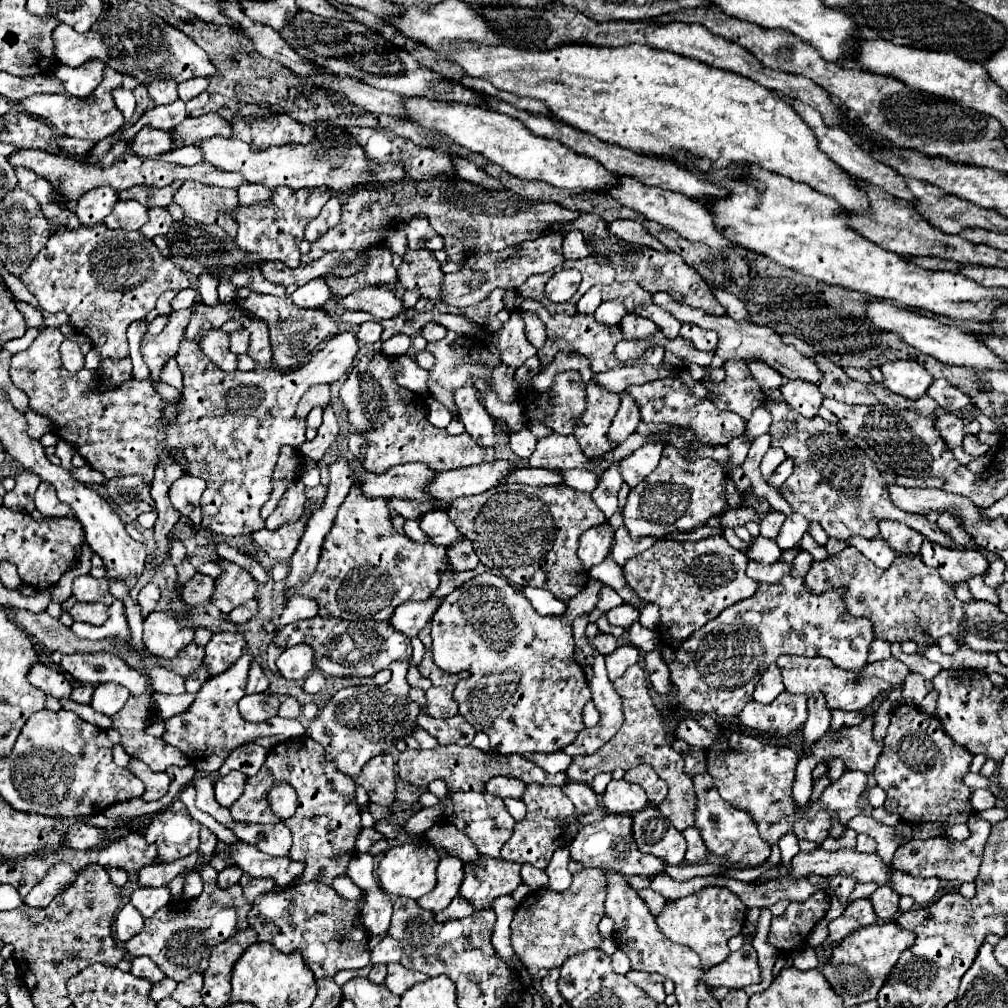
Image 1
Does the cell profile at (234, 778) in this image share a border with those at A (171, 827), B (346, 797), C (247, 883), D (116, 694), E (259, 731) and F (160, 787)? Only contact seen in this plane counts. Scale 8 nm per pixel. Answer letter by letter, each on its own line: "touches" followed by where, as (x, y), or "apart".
A: apart
B: touches (240, 795)
C: apart
D: apart
E: apart
F: apart

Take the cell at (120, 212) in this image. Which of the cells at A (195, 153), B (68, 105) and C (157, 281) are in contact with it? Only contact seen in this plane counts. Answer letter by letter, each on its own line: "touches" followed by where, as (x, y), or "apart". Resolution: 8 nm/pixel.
A: apart
B: apart
C: touches (118, 228)

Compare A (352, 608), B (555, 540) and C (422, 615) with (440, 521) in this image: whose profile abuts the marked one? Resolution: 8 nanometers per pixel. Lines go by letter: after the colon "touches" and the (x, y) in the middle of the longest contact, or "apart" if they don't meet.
A: touches (438, 545)
B: touches (454, 523)
C: apart

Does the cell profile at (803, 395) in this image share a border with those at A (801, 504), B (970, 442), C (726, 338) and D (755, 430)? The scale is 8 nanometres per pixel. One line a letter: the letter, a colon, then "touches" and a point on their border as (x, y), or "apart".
A: touches (797, 412)
B: apart
C: touches (802, 379)
D: apart

